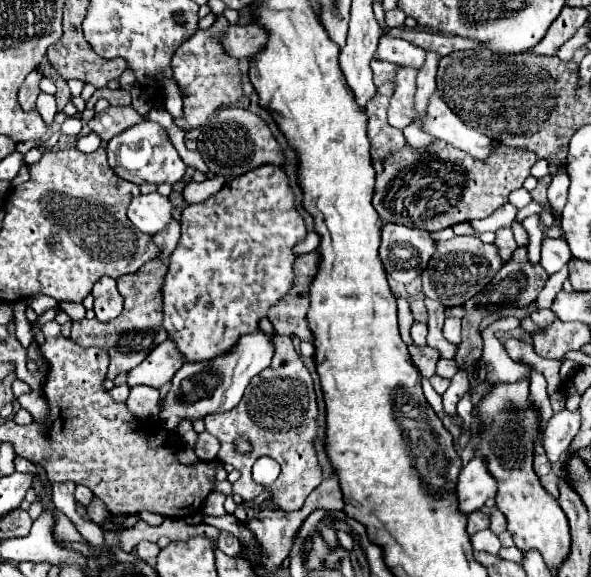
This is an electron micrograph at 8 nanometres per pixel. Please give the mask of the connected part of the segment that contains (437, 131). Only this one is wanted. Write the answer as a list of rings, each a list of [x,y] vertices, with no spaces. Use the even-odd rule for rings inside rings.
[[[436,95],[432,97],[432,101],[428,105],[422,125],[436,139],[442,139],[442,141],[466,151],[470,157],[474,157],[478,161],[486,161],[494,153],[494,145],[496,145],[494,139],[466,127],[450,111],[450,107]]]

